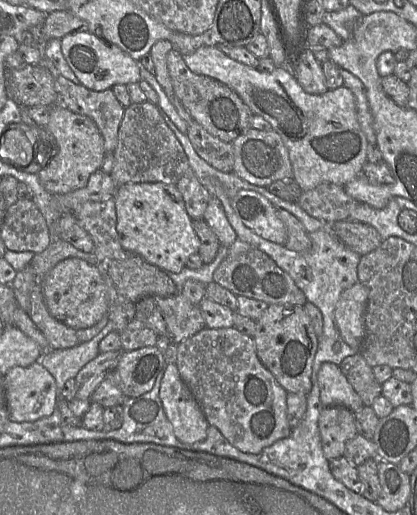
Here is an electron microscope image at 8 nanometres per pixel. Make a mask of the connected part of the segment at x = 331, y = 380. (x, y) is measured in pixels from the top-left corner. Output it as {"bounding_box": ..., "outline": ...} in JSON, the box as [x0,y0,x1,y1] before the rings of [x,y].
{"bounding_box":[317,363,364,412],"outline":[[[334,363],[322,364],[317,373],[317,382],[320,389],[320,401],[324,408],[342,406],[355,412],[364,406],[340,367]]]}

